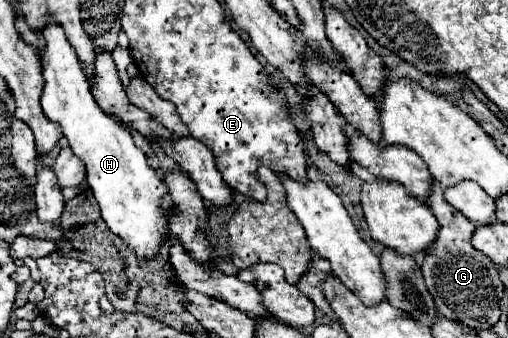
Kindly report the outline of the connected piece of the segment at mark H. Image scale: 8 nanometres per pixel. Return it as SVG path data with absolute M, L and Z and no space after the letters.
M49 20L47 26L41 30L45 38L45 48L41 52L41 68L43 68L43 78L45 78L45 88L41 94L41 106L43 112L49 120L57 122L63 128L63 136L69 142L69 148L85 162L87 166L87 182L99 202L101 216L111 228L111 232L119 234L127 244L135 250L139 260L147 260L159 252L159 246L165 242L165 236L169 238L169 228L167 228L167 188L163 188L161 172L155 172L149 168L145 154L133 144L133 138L125 124L121 120L115 120L113 114L105 114L99 104L95 104L95 98L91 96L89 80L83 74L83 68L79 64L79 58L73 50L73 46L67 42L63 28Z

